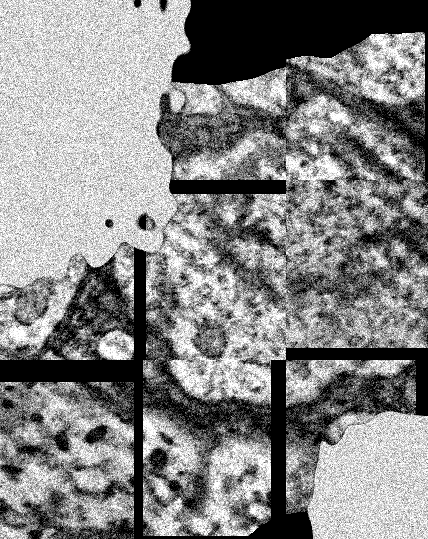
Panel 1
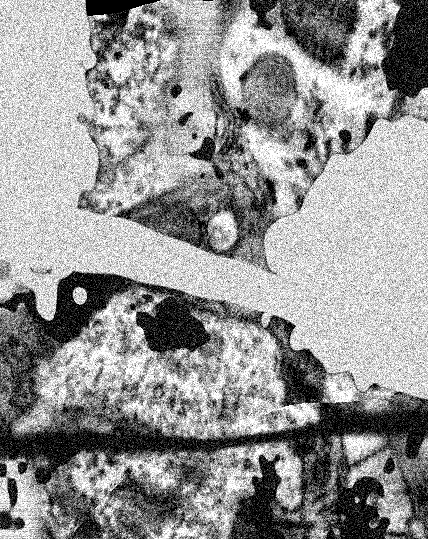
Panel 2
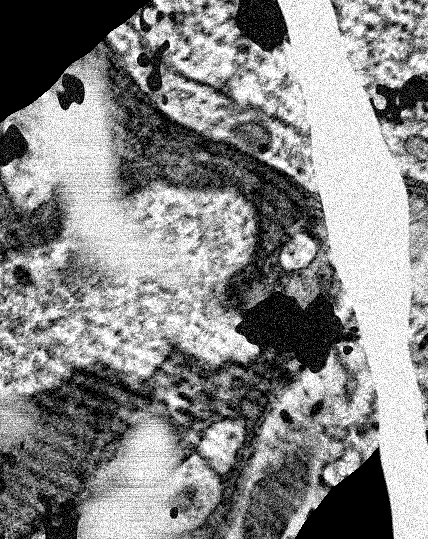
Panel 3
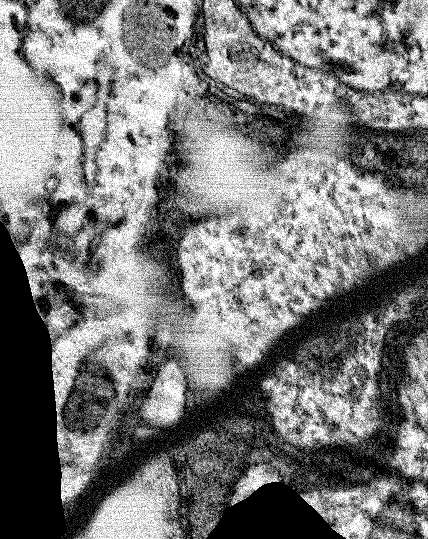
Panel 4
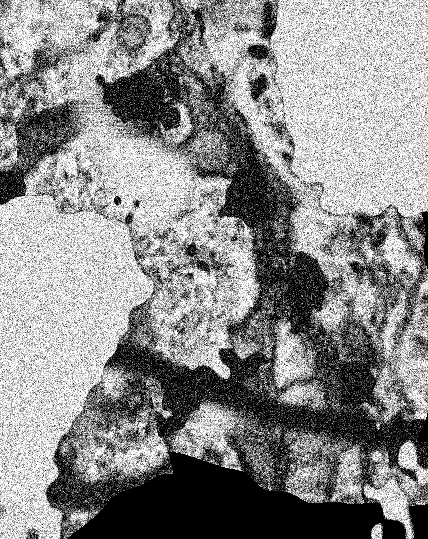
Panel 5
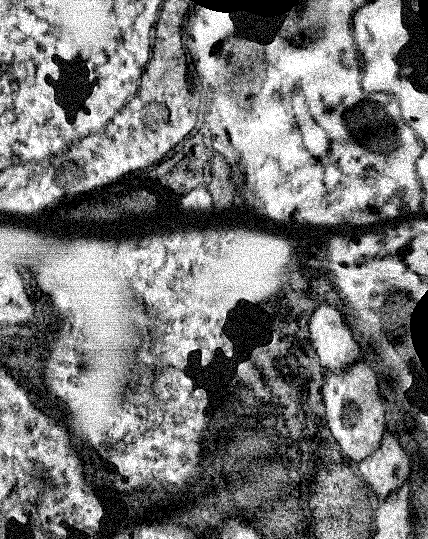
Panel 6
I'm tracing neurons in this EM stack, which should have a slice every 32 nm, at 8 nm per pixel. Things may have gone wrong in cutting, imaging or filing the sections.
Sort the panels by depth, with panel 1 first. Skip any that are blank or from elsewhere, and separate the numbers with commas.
1, 5, 2, 4, 6, 3

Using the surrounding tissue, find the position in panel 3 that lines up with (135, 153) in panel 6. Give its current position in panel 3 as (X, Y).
(306, 171)

